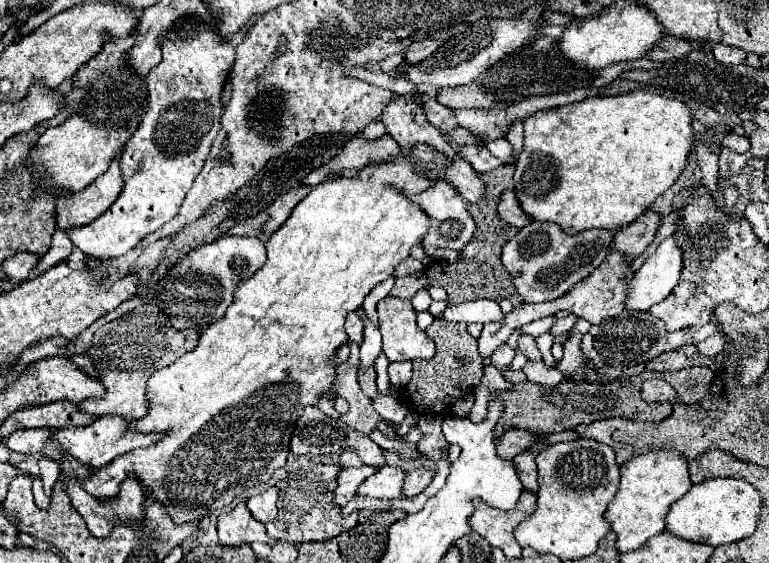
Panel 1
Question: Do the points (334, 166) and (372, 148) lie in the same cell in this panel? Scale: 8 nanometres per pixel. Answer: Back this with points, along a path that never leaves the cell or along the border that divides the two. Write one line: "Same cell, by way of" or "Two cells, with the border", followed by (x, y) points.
Same cell, by way of (352, 155)

